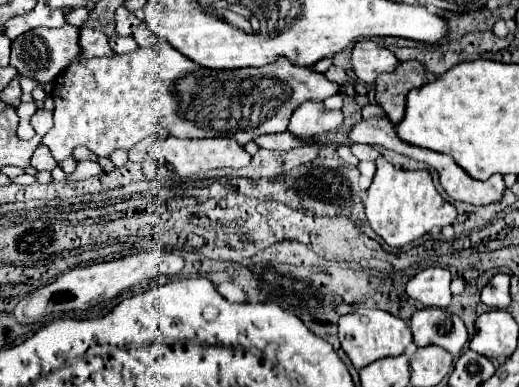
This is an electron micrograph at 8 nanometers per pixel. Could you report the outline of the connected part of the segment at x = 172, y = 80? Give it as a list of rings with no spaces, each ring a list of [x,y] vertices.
[[[158,42],[152,48],[138,48],[130,54],[118,54],[110,58],[88,58],[72,64],[54,80],[54,128],[42,138],[52,156],[62,162],[72,156],[76,146],[86,146],[98,156],[110,156],[118,148],[130,150],[140,138],[154,134],[154,110],[158,122],[178,138],[212,138],[212,136],[234,136],[238,144],[256,140],[260,134],[284,132],[292,112],[306,100],[326,100],[328,96],[340,94],[340,86],[330,82],[324,74],[314,72],[308,66],[292,66],[288,58],[260,68],[240,70],[208,70],[196,66],[190,58],[184,58],[168,42]]]

